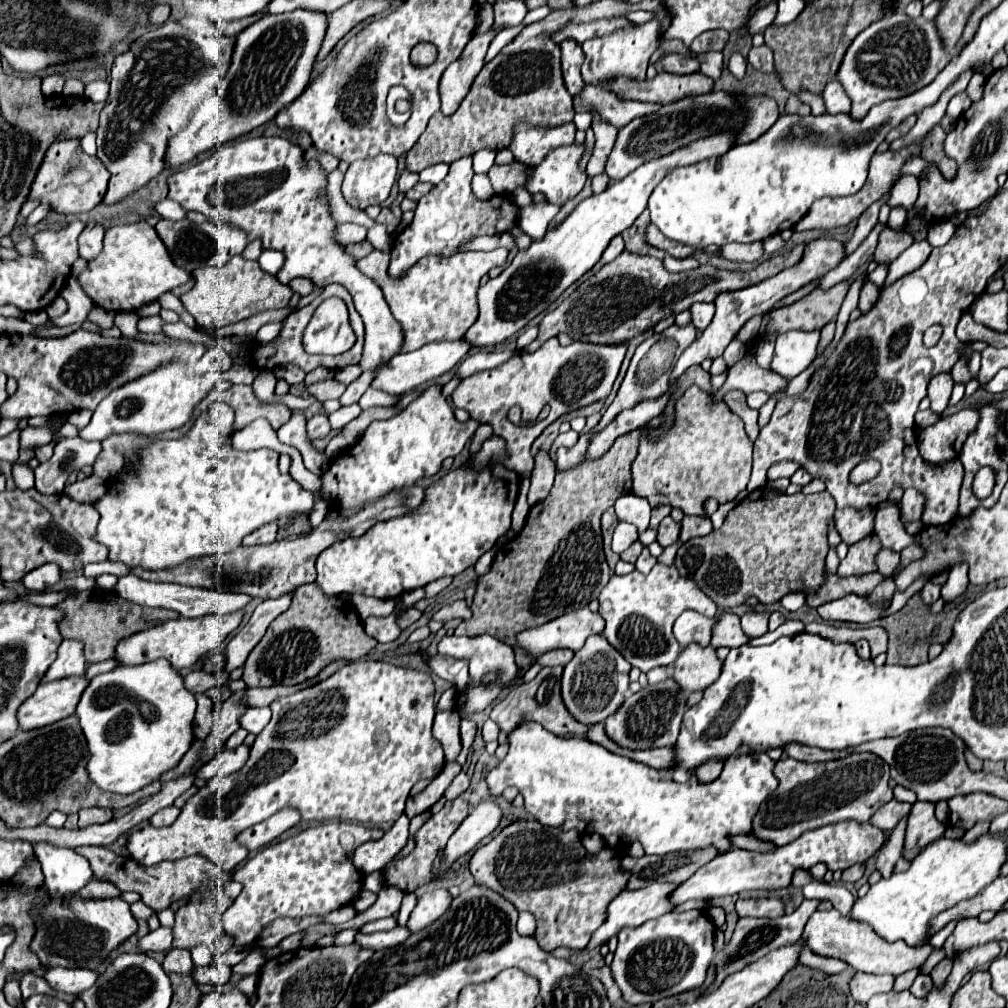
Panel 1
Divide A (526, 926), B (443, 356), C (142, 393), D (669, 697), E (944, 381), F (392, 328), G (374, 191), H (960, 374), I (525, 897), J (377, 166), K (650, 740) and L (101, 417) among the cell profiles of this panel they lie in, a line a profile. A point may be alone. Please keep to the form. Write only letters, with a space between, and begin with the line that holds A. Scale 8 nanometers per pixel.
A
B
C L
D K
E
F
G J
H
I

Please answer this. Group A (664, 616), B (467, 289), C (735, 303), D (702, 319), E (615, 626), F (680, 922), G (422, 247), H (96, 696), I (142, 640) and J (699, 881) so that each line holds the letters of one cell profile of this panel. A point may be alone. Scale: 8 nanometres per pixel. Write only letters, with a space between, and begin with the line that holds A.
A E
B
C
D
F
G
H
I
J

